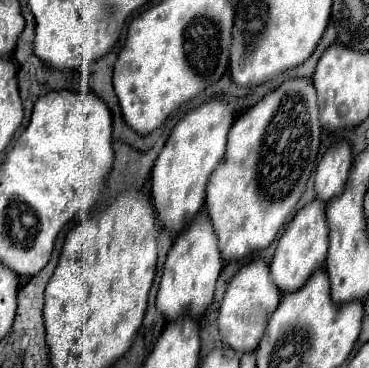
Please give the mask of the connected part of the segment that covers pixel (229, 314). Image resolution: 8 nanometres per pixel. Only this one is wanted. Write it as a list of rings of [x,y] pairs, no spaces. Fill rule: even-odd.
[[[254,260],[246,266],[242,266],[234,278],[228,282],[224,300],[220,304],[220,312],[218,312],[218,330],[222,340],[236,348],[238,352],[250,352],[256,348],[256,344],[260,342],[260,336],[264,334],[266,328],[266,320],[268,316],[278,308],[280,302],[280,290],[272,284],[270,280],[270,270],[268,264],[264,260]]]

